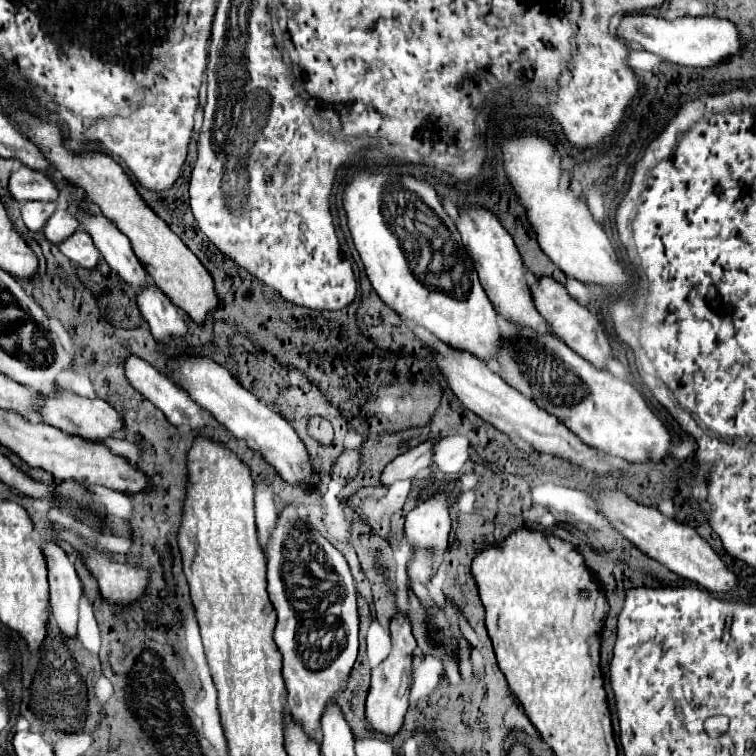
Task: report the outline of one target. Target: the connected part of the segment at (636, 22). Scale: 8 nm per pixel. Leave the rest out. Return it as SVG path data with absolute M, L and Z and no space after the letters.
M629 14L623 16L617 26L617 36L631 44L639 46L651 54L661 56L663 60L679 66L715 66L735 54L739 54L739 32L737 26L729 20L717 16L681 16L675 20L655 18L651 14Z

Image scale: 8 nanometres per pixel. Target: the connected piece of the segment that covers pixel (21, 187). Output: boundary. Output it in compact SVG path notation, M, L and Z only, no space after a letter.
M21 164L17 170L11 172L7 188L17 202L27 202L27 200L53 202L59 196L57 186L51 180L51 176L47 176L47 172L33 170L25 164Z

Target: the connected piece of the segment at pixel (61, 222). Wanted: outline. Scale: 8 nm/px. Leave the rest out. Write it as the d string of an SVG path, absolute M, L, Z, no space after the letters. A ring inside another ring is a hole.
M57 210L53 212L53 216L47 220L43 234L49 242L59 244L63 242L67 236L71 236L77 230L77 220L75 216L71 216L69 210Z

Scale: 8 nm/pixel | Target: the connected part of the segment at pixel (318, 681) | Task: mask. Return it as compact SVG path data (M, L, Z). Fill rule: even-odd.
M285 504L275 530L267 542L267 592L269 600L277 612L277 624L273 630L273 640L283 658L283 680L289 692L289 712L291 716L305 728L309 736L317 736L319 718L325 706L333 700L339 690L339 682L343 674L349 674L355 658L357 658L357 592L355 582L349 572L345 556L319 532L311 530L309 518L301 514L301 510L293 504Z

